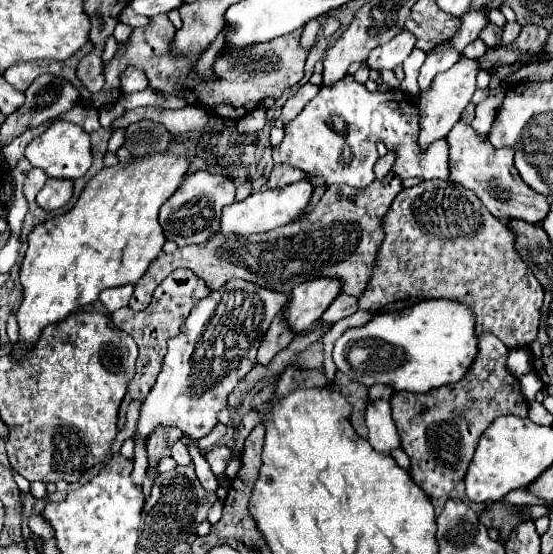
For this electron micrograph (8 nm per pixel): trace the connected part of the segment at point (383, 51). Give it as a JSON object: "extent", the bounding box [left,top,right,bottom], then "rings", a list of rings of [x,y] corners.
{"extent":[366,30,416,70],"rings":[[[404,30],[396,38],[392,38],[390,42],[386,42],[382,46],[376,46],[370,52],[366,64],[370,68],[388,68],[388,70],[392,70],[394,66],[402,64],[408,58],[414,44],[416,44],[416,36],[408,30]]]}

